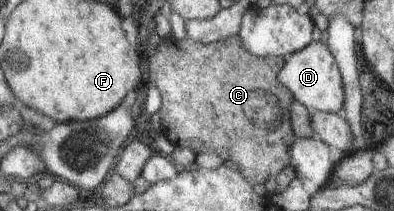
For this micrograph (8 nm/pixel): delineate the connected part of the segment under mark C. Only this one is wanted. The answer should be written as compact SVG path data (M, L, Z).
M237 35L210 43L202 43L189 36L184 40L171 36L161 38L157 48L150 49L147 59L149 81L155 84L162 96L161 132L174 145L187 146L195 154L216 152L222 159L236 162L241 168L240 173L252 185L263 184L269 177L276 177L290 164L290 148L297 137L289 119L294 95L278 79L282 66L286 65L287 56L255 56L246 50Z

